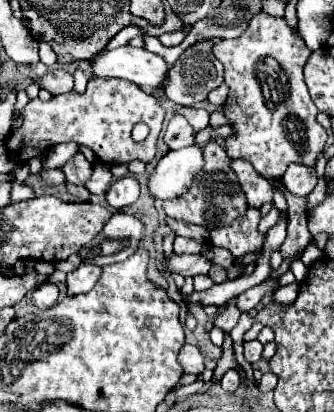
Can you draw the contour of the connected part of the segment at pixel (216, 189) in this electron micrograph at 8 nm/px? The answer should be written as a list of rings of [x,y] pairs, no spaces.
[[[207,142],[203,146],[203,170],[199,170],[189,186],[189,190],[173,200],[165,200],[163,202],[163,210],[167,216],[177,218],[177,220],[185,220],[189,224],[197,224],[197,226],[205,226],[205,228],[219,228],[223,224],[231,224],[231,220],[235,220],[235,216],[243,214],[247,210],[247,198],[243,196],[239,182],[235,180],[235,172],[231,172],[229,168],[229,156],[225,154],[223,146],[215,144],[215,142]]]

